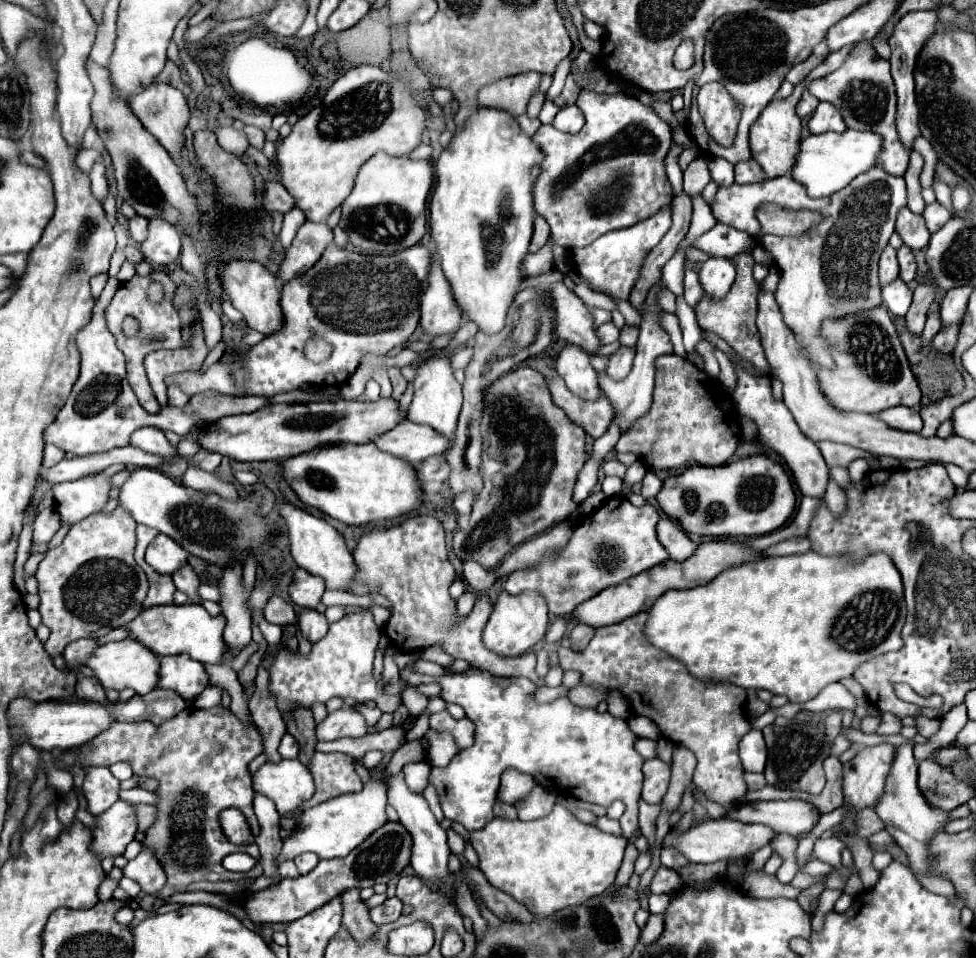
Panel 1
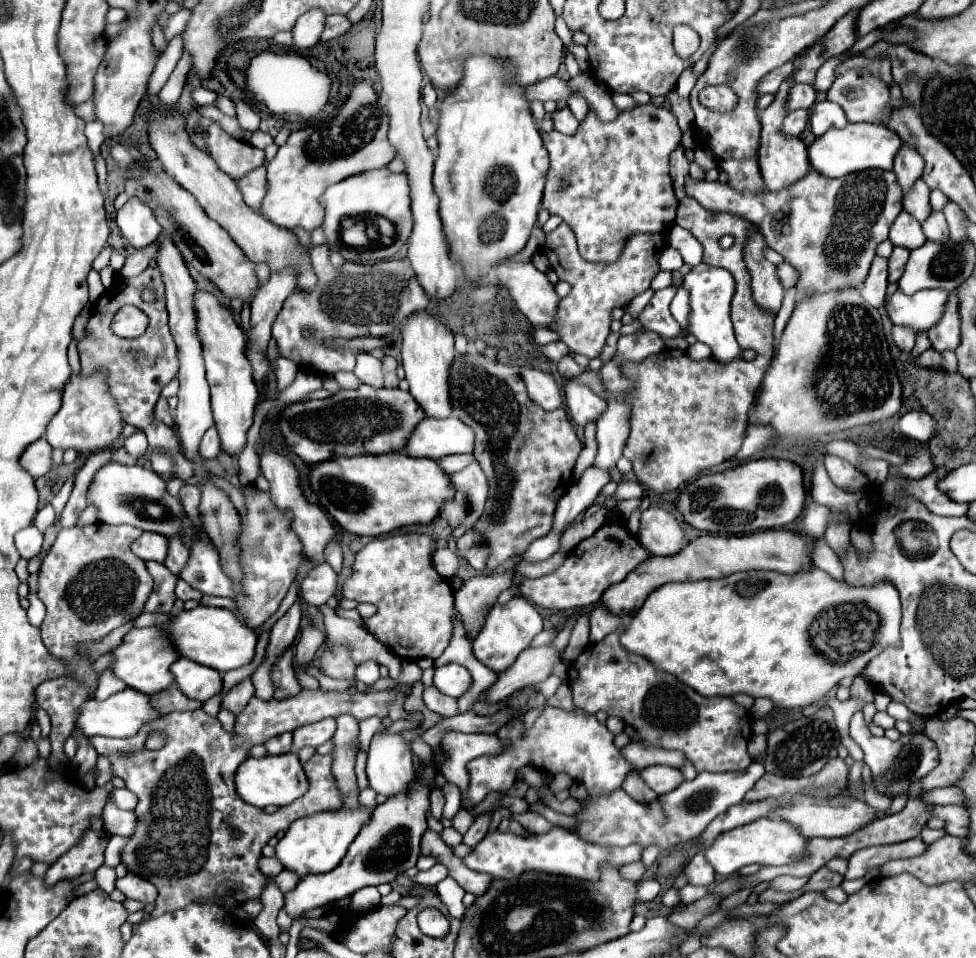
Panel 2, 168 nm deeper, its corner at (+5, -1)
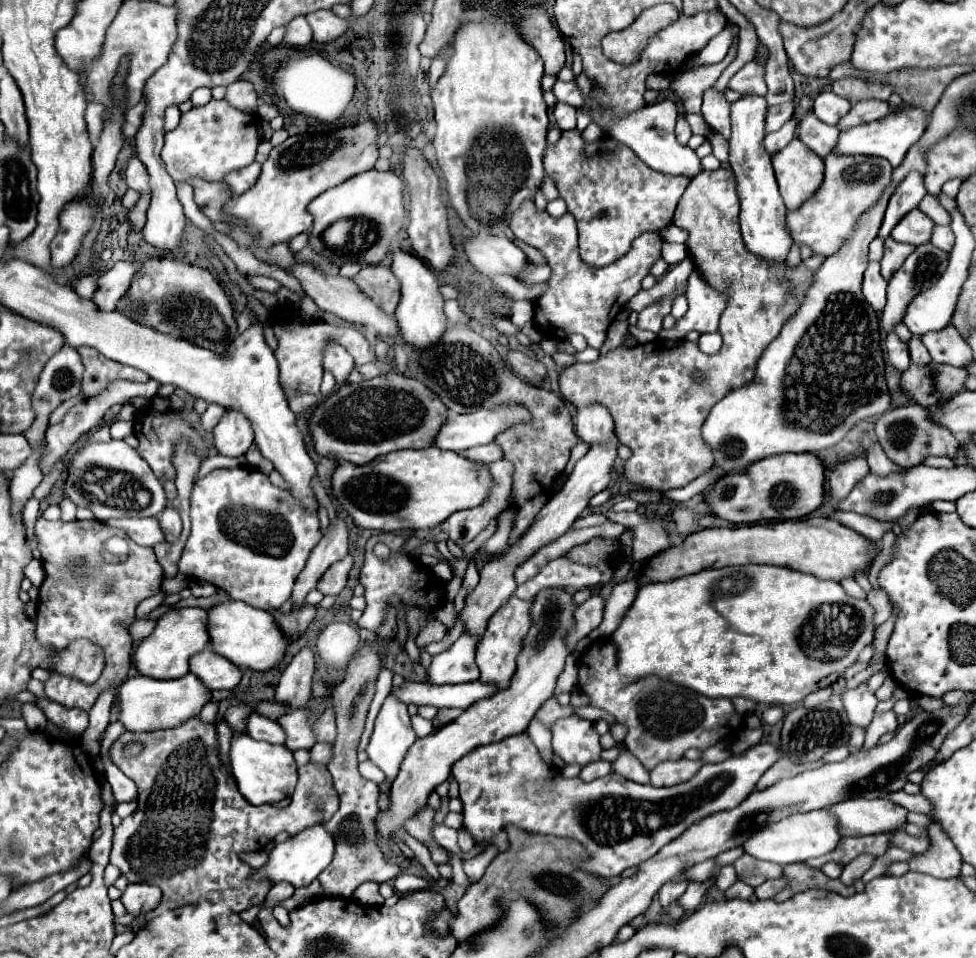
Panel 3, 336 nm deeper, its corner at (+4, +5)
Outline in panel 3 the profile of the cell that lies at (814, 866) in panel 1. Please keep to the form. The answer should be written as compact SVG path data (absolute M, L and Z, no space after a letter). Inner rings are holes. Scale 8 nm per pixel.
M781 877L779 879L769 879L763 885L755 887L755 895L757 895L757 899L773 899L775 893L781 891L783 887L785 887L785 879L781 879Z

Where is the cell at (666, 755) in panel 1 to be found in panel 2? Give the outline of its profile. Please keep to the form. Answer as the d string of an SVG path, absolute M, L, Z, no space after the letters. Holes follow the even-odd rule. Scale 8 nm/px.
M640 741L626 745L622 753L636 769L644 769L644 765L656 765L656 763L666 763L672 767L680 767L684 763L684 753L668 751L662 747L648 747L648 745L642 745Z

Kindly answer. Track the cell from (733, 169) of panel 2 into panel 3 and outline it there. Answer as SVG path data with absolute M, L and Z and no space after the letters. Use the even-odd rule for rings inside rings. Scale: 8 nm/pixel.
M745 93L739 101L731 103L731 139L729 139L729 163L737 179L737 193L741 199L741 233L743 241L759 257L765 257L773 263L783 263L789 247L791 237L787 233L785 221L785 203L779 195L771 157L761 147L765 137L765 113L767 101L755 93Z

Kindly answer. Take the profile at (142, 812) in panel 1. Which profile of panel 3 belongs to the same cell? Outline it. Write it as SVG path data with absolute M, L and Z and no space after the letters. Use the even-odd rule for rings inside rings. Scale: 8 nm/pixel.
M109 753L103 755L103 765L105 765L105 777L107 777L107 781L109 781L111 787L113 787L113 793L115 793L117 803L121 803L121 801L133 801L133 799L137 797L137 787L135 787L135 783L133 783L127 775L123 775L123 771L109 759Z

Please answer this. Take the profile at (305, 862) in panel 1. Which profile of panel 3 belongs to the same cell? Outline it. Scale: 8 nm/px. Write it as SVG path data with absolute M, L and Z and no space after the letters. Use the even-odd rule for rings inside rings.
M279 883L279 885L273 885L271 887L271 891L267 893L267 897L265 897L265 901L263 901L263 907L269 907L269 909L273 909L273 907L277 907L283 899L287 899L287 897L291 897L293 895L293 887L289 887L287 883Z

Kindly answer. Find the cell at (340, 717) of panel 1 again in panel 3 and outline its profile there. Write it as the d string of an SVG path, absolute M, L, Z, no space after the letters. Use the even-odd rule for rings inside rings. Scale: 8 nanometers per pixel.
M323 697L313 699L313 709L305 711L289 711L277 719L277 723L287 733L285 747L291 751L297 749L311 749L315 745L313 741L313 723L317 721L317 715L323 711L325 703Z

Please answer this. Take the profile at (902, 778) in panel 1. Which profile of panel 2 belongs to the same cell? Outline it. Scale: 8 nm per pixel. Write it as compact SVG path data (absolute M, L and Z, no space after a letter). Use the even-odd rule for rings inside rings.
M854 713L852 715L852 739L862 747L864 751L864 761L872 771L874 779L884 777L886 773L890 773L892 763L896 759L896 755L902 749L902 741L890 741L886 737L874 737L868 727L864 725L864 717L862 713Z

